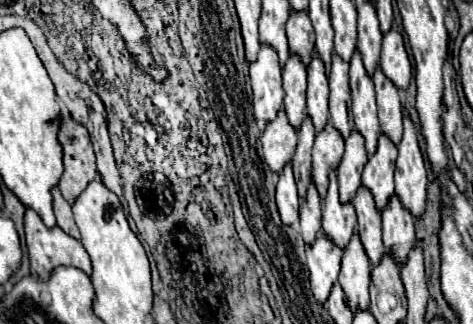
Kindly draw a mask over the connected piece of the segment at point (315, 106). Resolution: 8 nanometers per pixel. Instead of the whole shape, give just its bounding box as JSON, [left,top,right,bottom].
[308,53,328,133]

